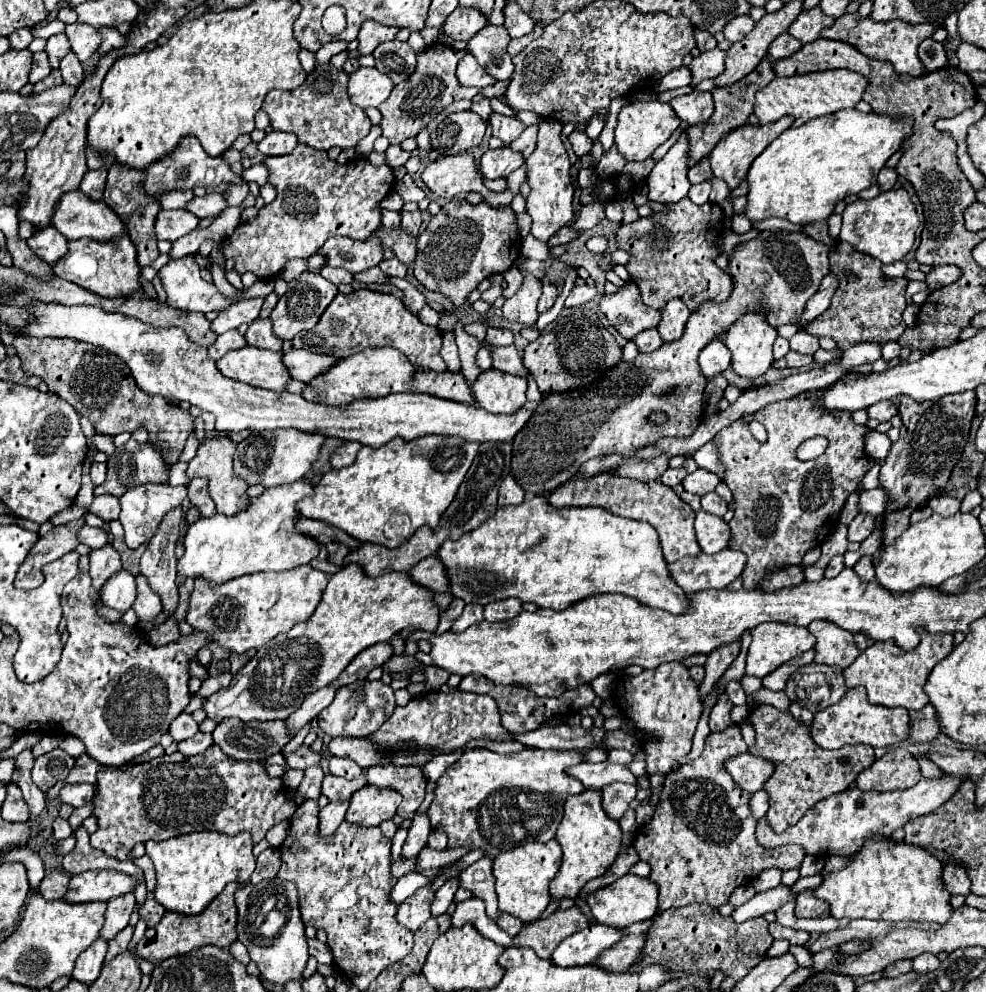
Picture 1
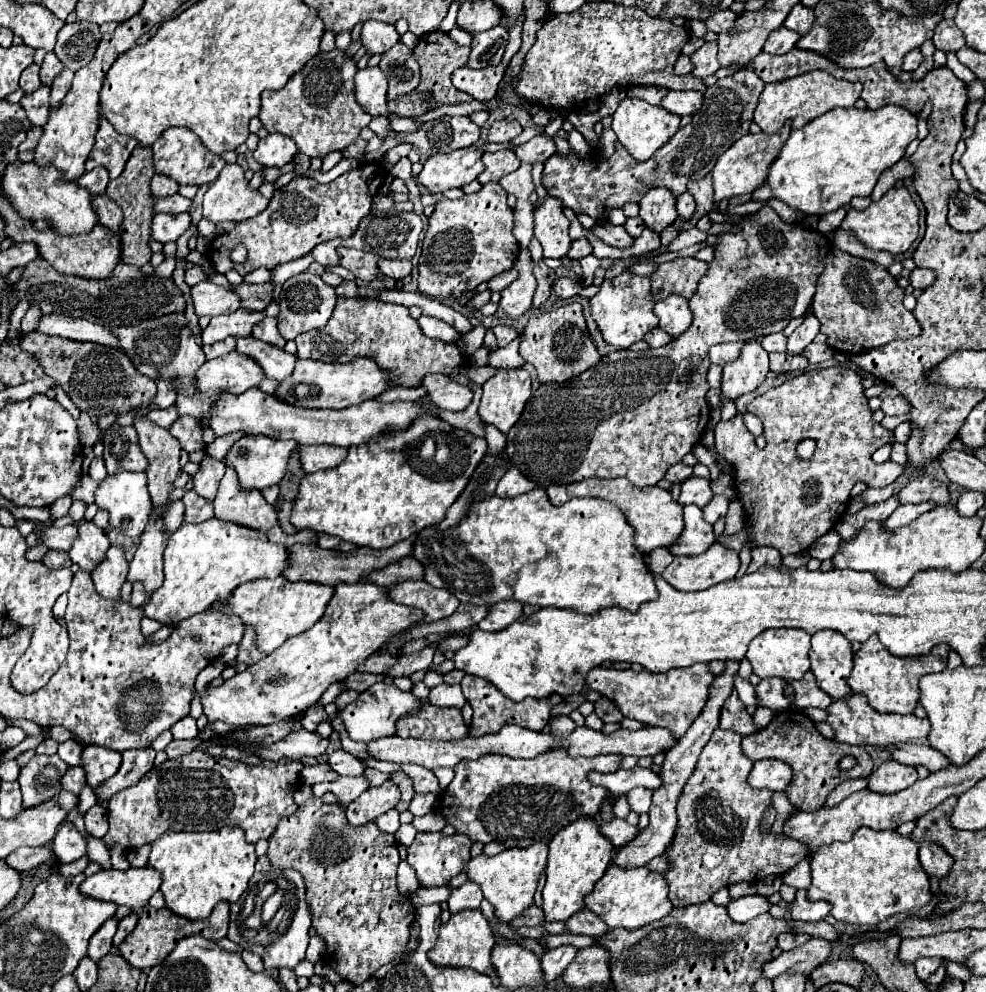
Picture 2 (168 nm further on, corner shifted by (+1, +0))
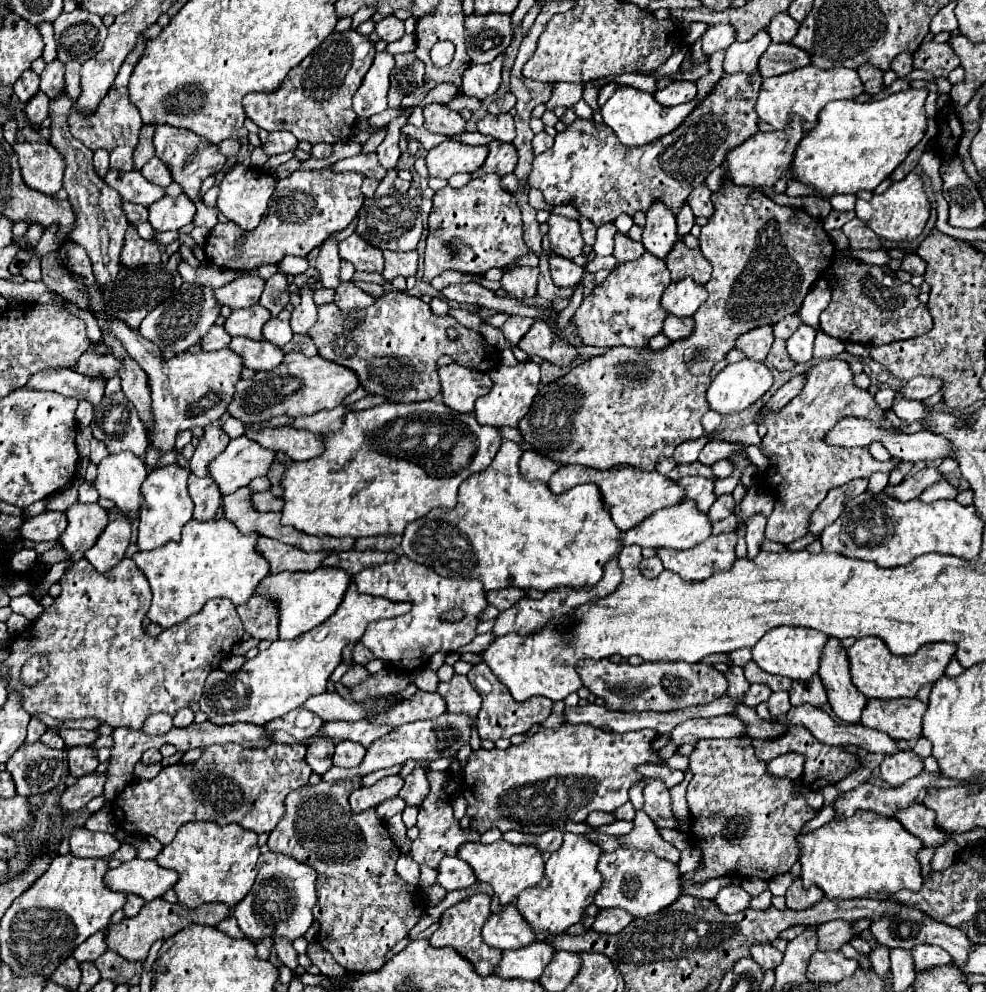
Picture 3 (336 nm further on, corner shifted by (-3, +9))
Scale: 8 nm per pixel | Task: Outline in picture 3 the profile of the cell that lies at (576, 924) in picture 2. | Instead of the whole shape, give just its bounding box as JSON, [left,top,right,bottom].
[592,908,634,934]

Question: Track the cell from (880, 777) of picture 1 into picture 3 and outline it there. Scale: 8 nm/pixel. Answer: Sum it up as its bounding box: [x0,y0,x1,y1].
[880,750,922,786]

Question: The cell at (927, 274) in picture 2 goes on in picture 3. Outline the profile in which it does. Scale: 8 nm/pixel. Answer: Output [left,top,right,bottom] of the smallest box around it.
[900,254,926,276]

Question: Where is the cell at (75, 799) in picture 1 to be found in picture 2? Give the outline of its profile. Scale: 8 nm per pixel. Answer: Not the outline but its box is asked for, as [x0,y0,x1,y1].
[62,767,86,795]

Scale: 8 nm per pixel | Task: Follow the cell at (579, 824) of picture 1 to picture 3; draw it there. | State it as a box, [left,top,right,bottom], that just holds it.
[518,834,602,942]

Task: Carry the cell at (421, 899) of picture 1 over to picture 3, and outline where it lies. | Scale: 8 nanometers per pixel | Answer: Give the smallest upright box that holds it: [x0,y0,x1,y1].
[410,770,480,868]

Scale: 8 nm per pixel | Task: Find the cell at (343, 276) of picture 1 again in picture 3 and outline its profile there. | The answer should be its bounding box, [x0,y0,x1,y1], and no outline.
[316,238,340,288]

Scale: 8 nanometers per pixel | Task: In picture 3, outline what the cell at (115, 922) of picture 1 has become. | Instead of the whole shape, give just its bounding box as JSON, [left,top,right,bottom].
[74,932,106,962]

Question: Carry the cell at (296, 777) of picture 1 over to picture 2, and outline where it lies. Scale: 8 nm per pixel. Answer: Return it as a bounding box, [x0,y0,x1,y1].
[312,775,368,809]

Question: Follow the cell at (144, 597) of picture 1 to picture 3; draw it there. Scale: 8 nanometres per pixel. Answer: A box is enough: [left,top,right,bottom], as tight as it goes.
[138,464,194,550]

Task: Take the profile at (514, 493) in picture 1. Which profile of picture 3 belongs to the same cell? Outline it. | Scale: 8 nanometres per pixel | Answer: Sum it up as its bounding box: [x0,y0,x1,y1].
[520,450,558,482]

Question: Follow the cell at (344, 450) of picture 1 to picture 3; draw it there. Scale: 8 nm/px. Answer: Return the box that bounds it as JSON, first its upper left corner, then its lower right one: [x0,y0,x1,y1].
[244,426,322,460]

